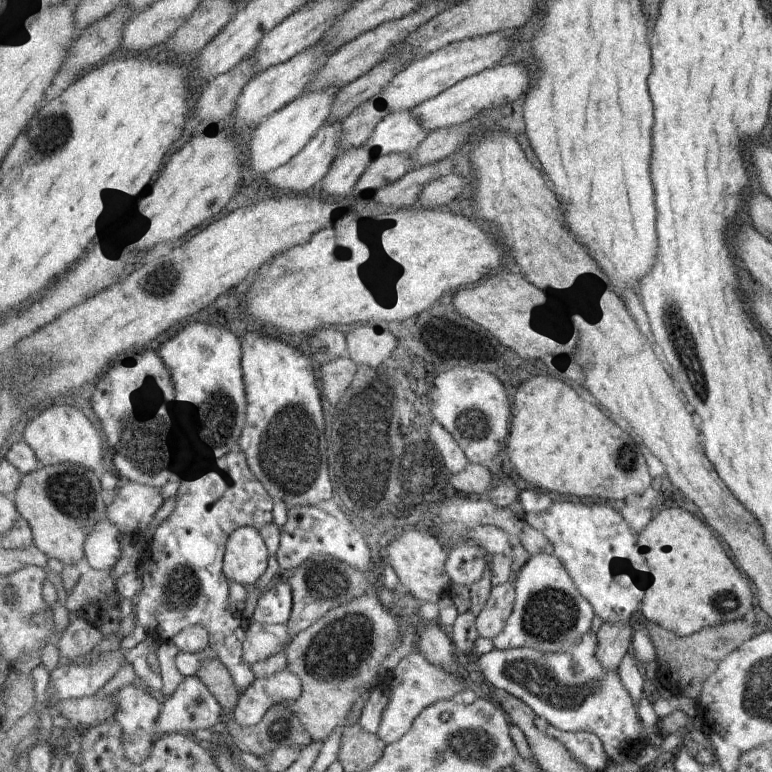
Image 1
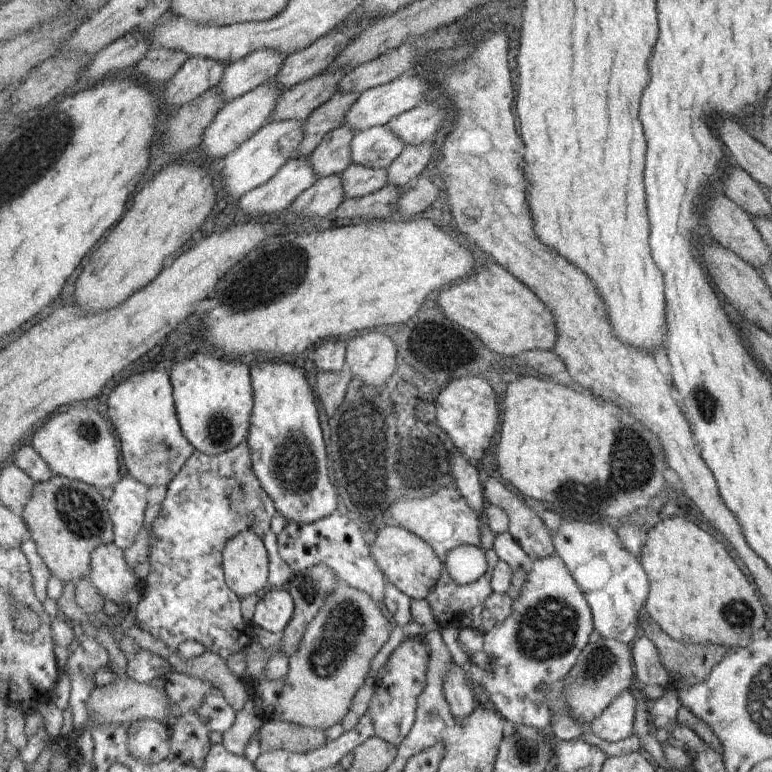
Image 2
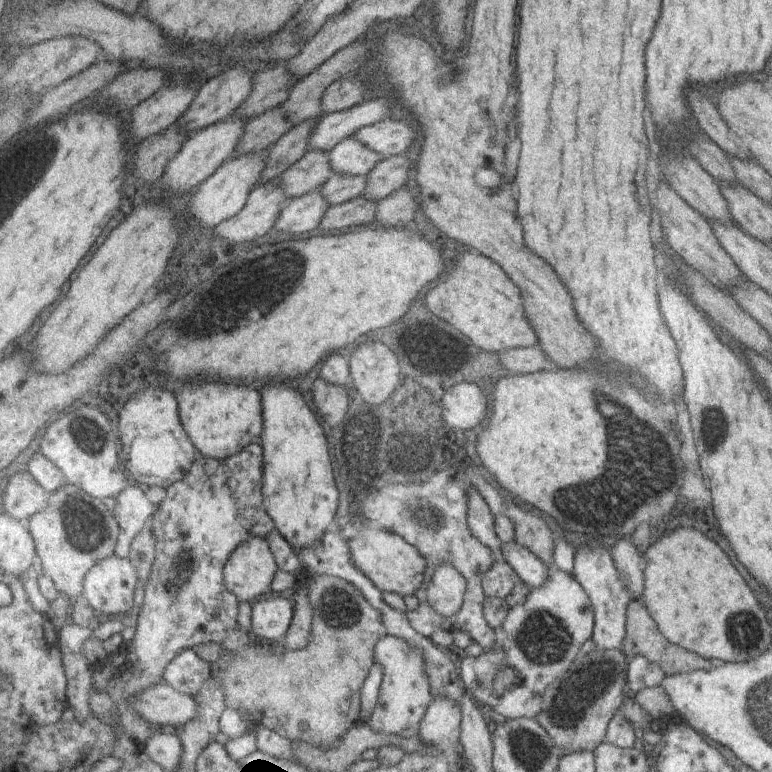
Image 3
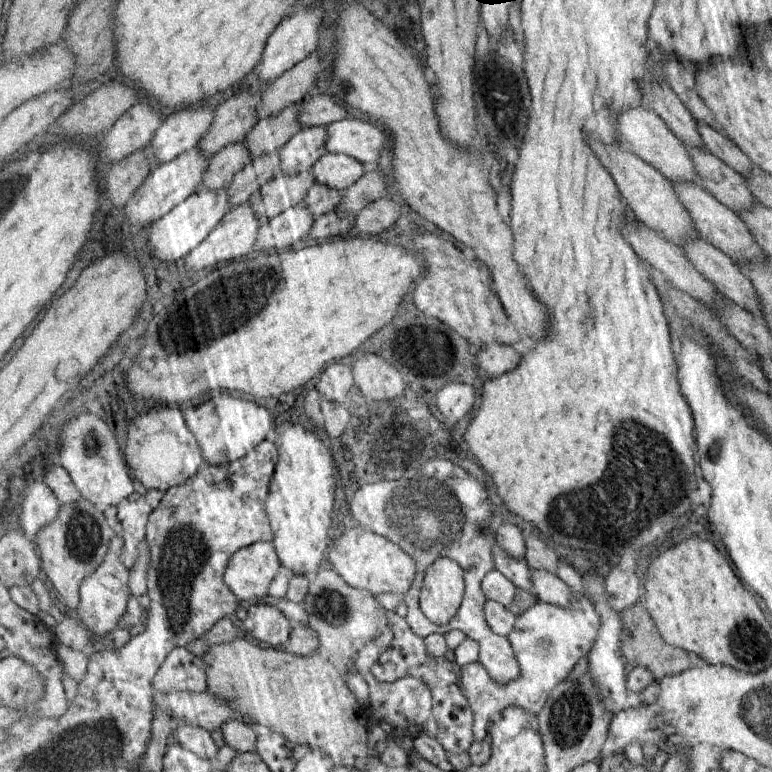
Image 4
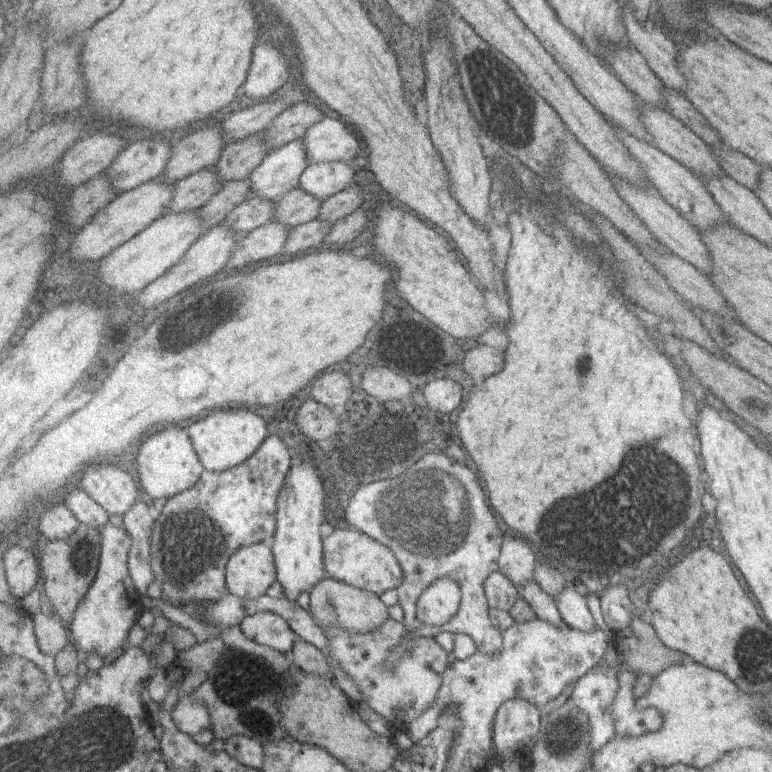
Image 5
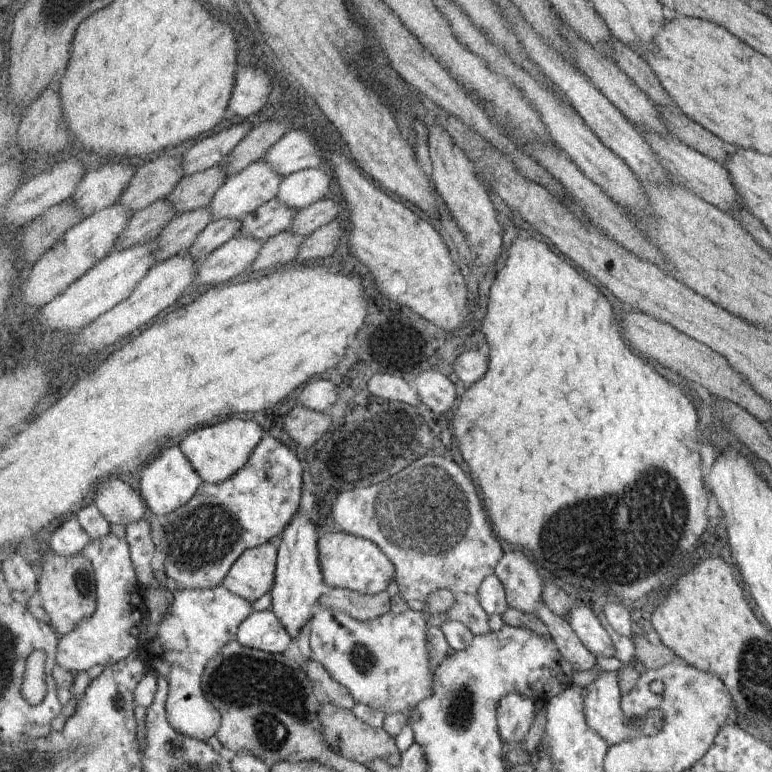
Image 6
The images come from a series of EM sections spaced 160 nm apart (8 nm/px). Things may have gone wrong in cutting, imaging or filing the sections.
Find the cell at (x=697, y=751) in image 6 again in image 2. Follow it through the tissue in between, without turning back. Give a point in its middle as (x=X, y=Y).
(x=765, y=701)

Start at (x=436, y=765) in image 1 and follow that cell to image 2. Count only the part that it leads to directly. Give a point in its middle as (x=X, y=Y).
(x=473, y=747)

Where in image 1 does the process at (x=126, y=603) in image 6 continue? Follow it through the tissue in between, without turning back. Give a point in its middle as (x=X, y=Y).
(x=103, y=547)

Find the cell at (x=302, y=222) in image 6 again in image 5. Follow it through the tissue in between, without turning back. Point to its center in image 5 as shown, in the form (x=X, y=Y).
(x=340, y=207)

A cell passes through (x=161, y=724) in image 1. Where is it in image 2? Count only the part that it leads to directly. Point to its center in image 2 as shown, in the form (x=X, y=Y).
(x=218, y=715)

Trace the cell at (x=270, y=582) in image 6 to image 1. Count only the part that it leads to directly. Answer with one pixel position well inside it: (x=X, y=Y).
(x=247, y=556)

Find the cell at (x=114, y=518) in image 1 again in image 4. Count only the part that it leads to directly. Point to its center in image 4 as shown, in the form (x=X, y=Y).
(x=131, y=523)

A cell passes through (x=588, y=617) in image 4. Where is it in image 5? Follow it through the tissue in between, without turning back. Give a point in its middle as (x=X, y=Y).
(x=540, y=659)

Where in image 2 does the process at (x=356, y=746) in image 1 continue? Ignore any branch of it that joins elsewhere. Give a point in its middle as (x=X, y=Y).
(x=376, y=755)

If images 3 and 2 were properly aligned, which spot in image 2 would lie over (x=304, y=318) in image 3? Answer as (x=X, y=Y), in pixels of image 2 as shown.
(x=304, y=318)

